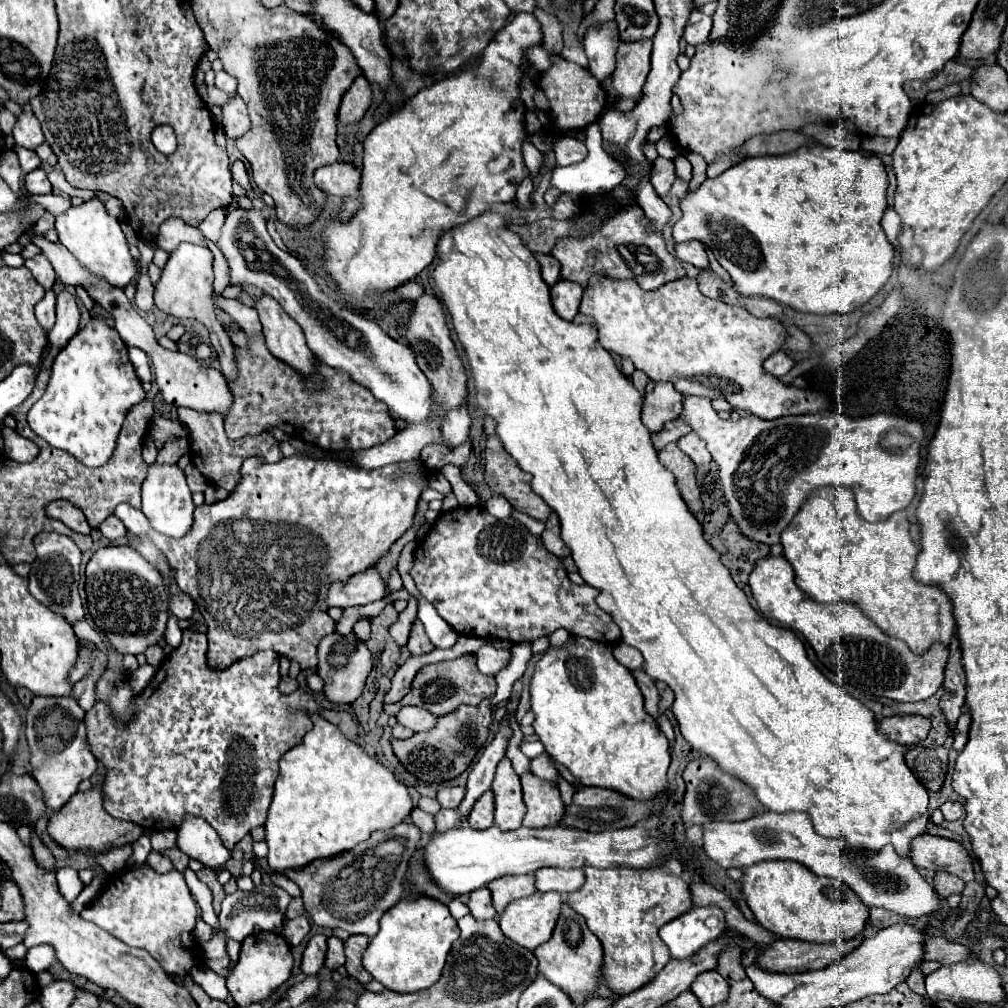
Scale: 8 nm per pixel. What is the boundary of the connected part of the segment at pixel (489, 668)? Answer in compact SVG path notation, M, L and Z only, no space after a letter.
M482 645L476 651L476 659L478 659L478 671L484 675L496 675L510 659L510 651L506 649L496 649L492 645Z

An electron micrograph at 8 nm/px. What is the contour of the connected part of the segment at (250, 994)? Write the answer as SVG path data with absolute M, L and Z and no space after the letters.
M260 933L260 935L248 935L242 941L240 959L232 971L232 975L226 981L226 987L230 995L234 997L236 1005L246 1007L250 1003L258 1003L266 997L270 997L284 981L292 975L292 955L288 943L276 935L276 933Z

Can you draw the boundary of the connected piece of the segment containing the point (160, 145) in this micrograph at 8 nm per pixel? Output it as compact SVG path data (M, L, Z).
M168 125L156 127L151 133L151 140L161 153L169 156L177 150L177 139L173 129Z

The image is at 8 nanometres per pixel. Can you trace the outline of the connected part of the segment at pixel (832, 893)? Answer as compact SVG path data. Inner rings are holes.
M762 861L742 867L742 893L756 921L782 939L802 939L814 943L848 941L860 935L868 923L868 907L856 893L838 879L812 873L796 861Z

